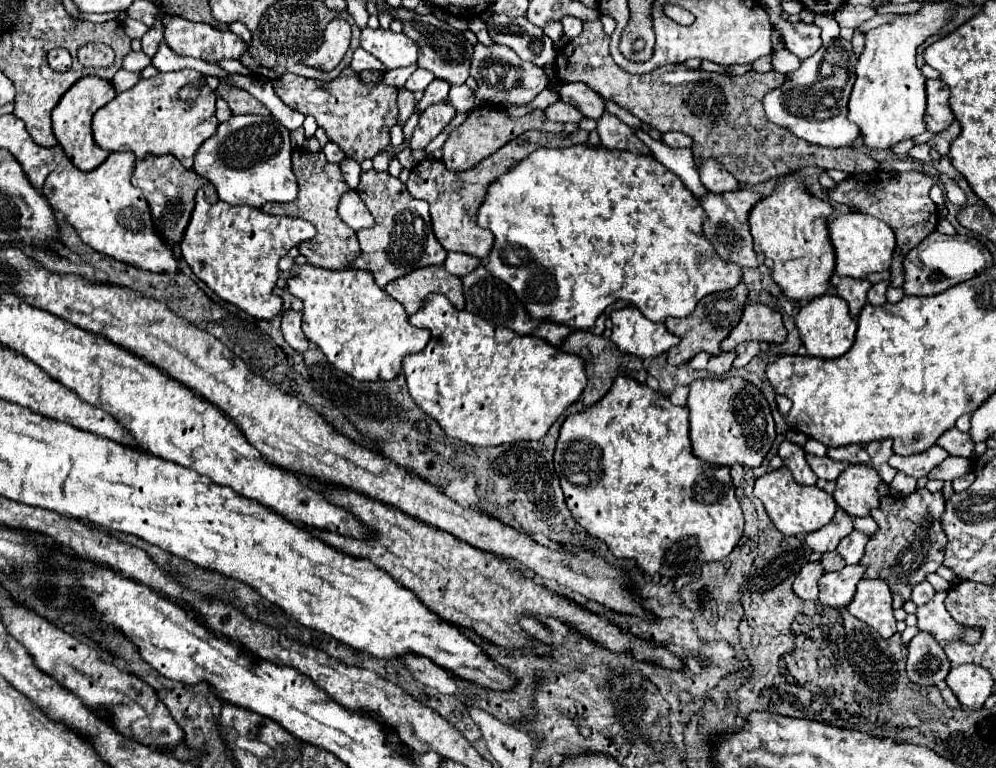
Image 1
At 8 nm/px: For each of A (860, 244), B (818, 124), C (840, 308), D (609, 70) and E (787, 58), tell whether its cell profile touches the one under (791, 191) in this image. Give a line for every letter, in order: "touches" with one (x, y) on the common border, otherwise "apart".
A: touches (832, 244)
B: apart
C: touches (815, 297)
D: touches (791, 172)
E: apart

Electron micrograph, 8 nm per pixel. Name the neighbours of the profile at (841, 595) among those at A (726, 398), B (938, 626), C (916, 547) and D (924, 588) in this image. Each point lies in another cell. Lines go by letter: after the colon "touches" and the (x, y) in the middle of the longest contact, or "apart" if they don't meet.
A: apart
B: apart
C: touches (865, 569)
D: apart

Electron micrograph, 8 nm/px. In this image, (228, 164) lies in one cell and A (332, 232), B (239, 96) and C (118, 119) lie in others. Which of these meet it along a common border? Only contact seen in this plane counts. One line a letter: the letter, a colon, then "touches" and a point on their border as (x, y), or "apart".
A: touches (296, 181)
B: touches (252, 113)
C: touches (201, 145)

